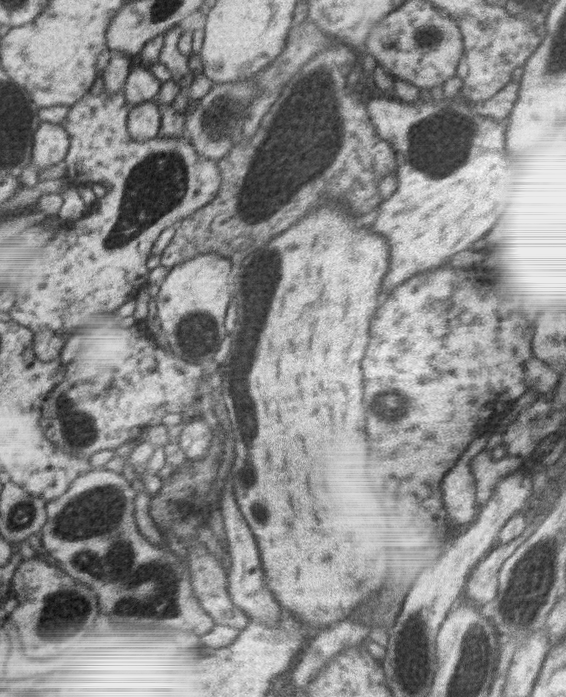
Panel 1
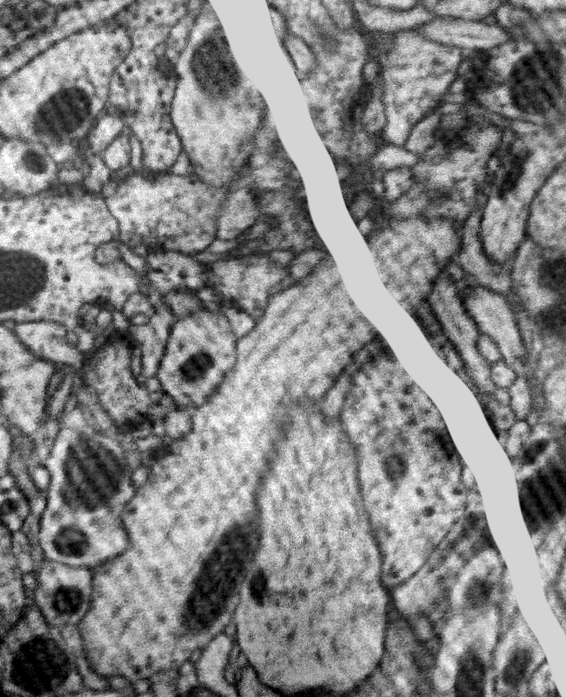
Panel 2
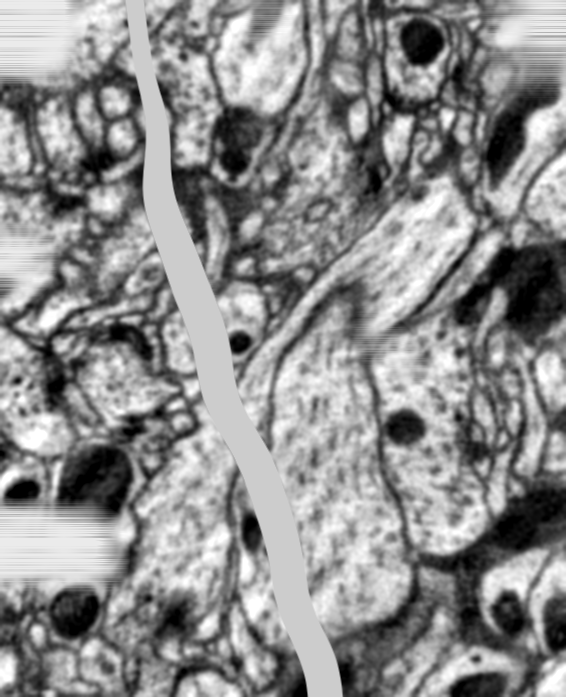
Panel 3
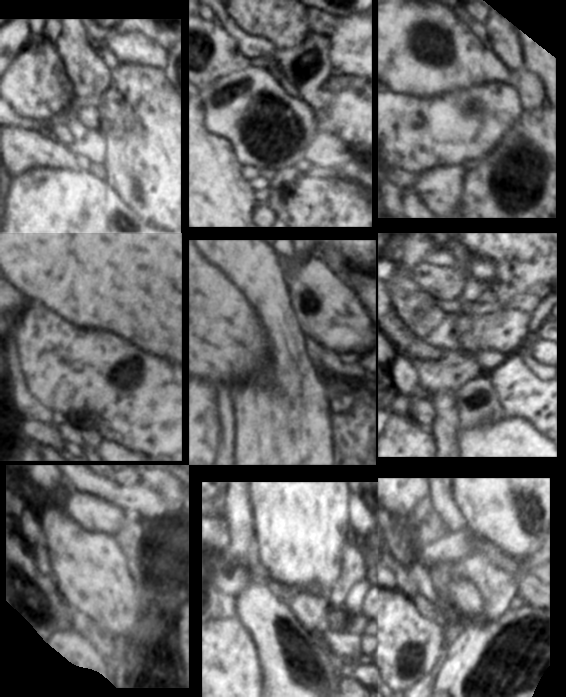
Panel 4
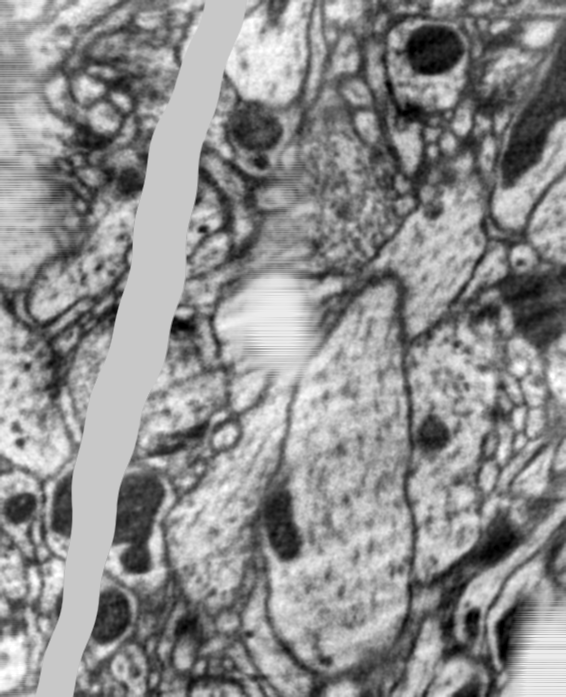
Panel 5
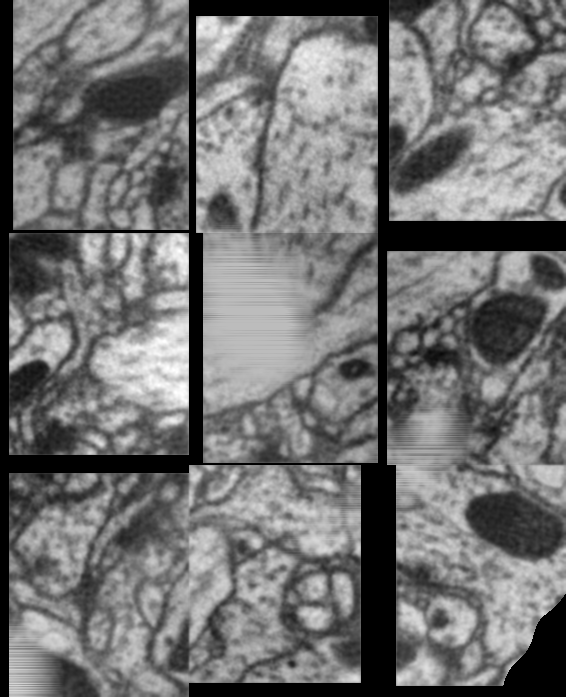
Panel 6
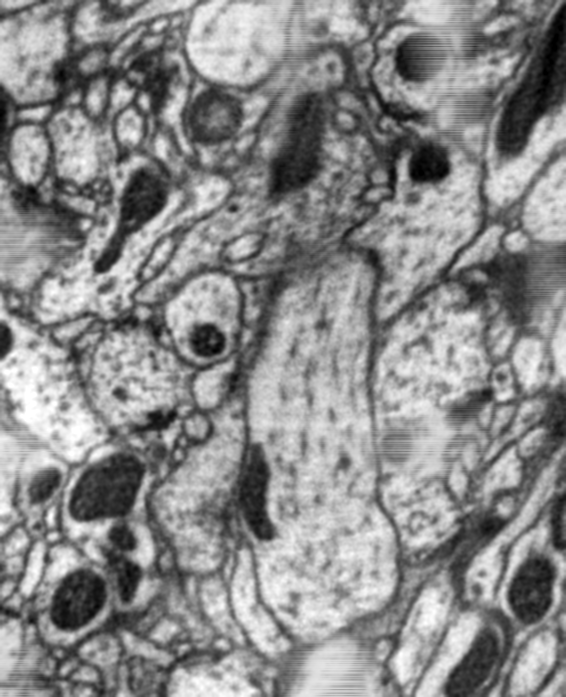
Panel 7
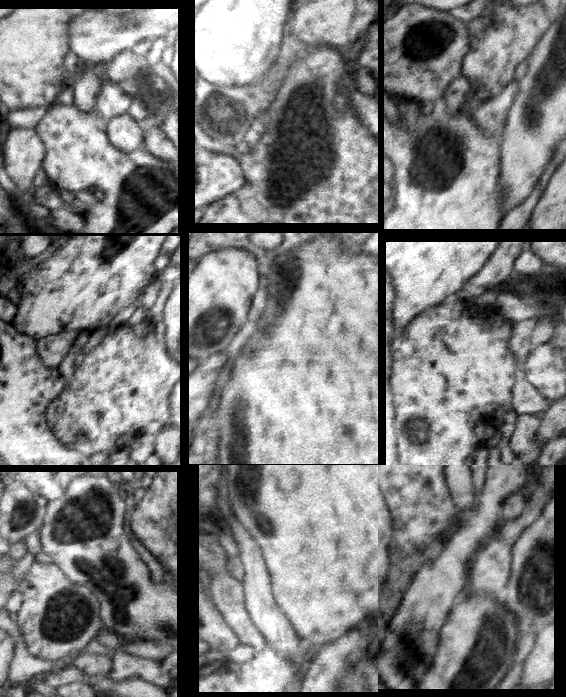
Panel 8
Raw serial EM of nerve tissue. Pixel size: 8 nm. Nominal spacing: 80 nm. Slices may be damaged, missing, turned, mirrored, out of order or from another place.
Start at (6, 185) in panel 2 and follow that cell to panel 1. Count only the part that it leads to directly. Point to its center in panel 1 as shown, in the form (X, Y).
(51, 142)

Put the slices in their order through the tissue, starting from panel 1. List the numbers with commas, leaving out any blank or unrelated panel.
1, 8, 7, 5, 3, 4, 6, 2

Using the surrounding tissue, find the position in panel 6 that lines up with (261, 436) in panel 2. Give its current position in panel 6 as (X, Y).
(342, 281)

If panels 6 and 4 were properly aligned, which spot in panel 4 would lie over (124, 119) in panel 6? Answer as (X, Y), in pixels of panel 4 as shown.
(17, 445)

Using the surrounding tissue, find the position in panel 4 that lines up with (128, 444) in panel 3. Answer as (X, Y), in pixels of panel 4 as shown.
(274, 170)

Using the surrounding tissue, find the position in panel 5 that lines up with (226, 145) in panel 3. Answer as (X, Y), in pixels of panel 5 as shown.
(244, 142)

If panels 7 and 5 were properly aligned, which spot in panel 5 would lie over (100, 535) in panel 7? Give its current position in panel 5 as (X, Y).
(121, 560)

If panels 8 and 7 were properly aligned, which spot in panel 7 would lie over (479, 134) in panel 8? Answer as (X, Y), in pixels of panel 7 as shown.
(466, 143)

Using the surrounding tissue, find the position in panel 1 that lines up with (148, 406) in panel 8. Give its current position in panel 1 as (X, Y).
(165, 401)

